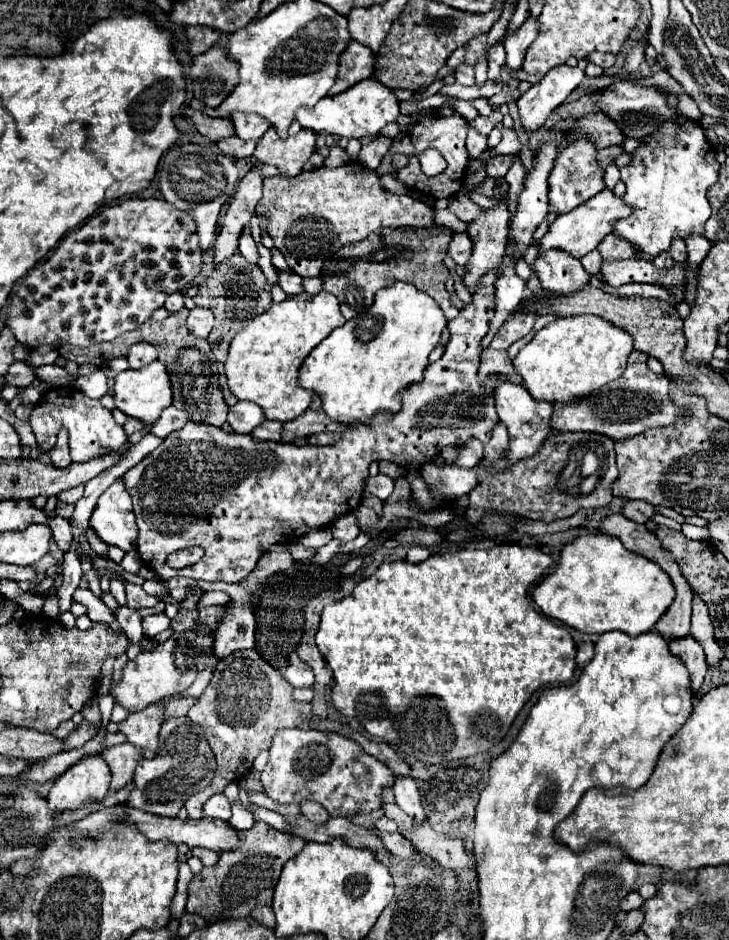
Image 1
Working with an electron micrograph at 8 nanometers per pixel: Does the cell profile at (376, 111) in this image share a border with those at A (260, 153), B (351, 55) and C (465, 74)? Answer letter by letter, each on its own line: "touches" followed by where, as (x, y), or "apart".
A: touches (310, 129)
B: touches (349, 87)
C: apart

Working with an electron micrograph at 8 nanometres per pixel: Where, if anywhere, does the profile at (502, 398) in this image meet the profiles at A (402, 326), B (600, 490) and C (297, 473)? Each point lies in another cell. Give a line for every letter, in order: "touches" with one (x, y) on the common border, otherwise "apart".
A: apart
B: touches (508, 435)
C: touches (494, 406)

